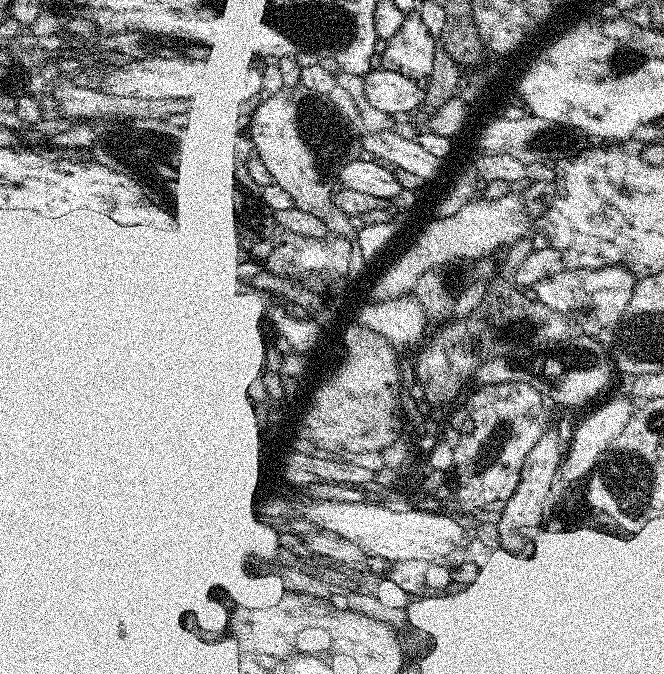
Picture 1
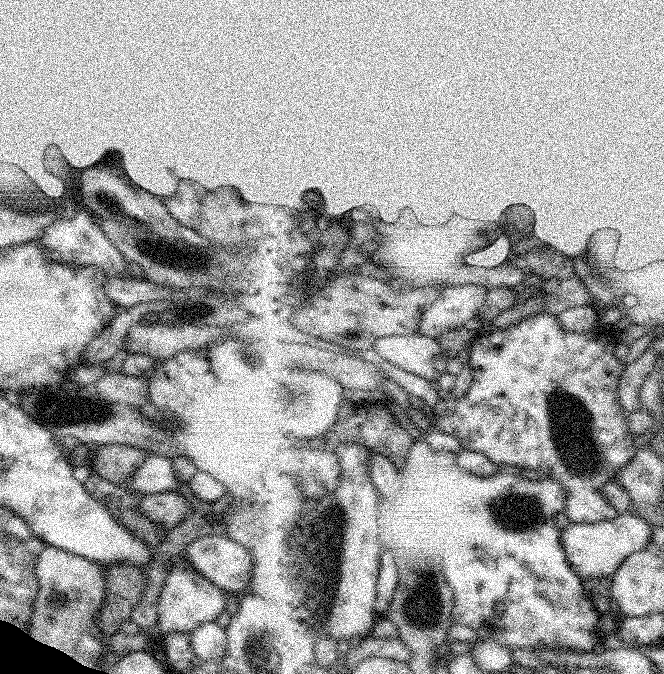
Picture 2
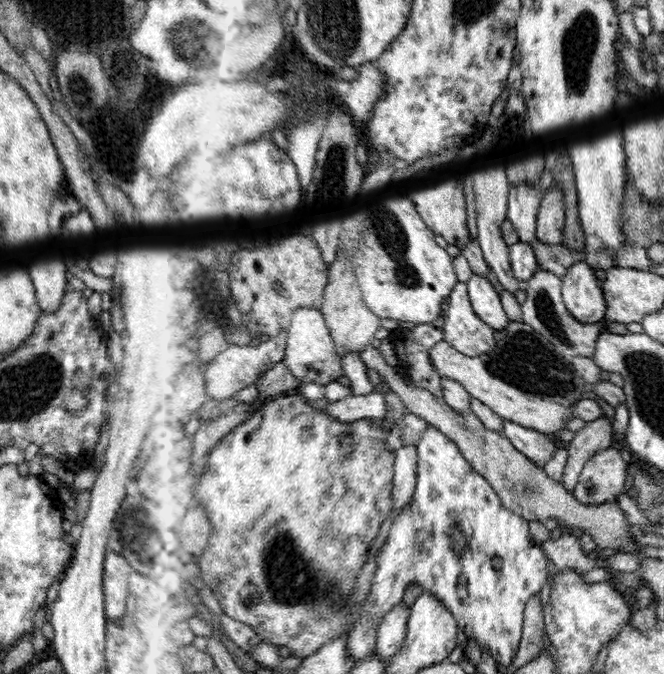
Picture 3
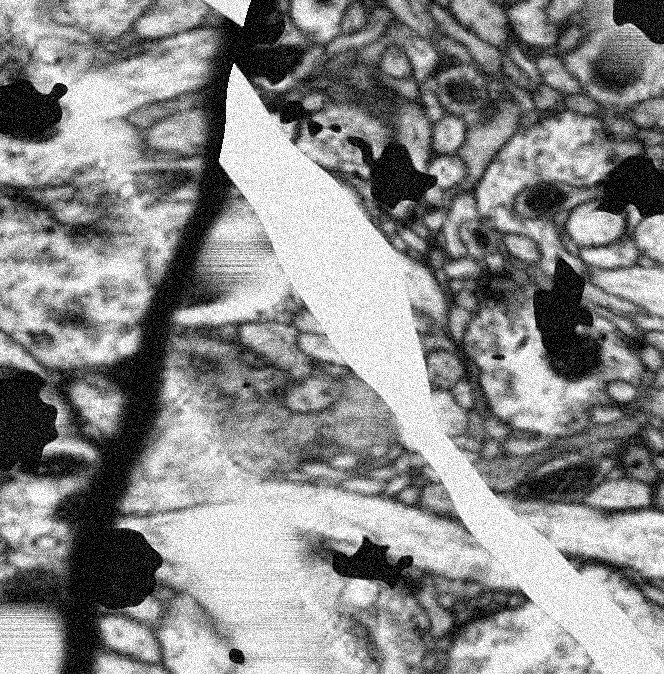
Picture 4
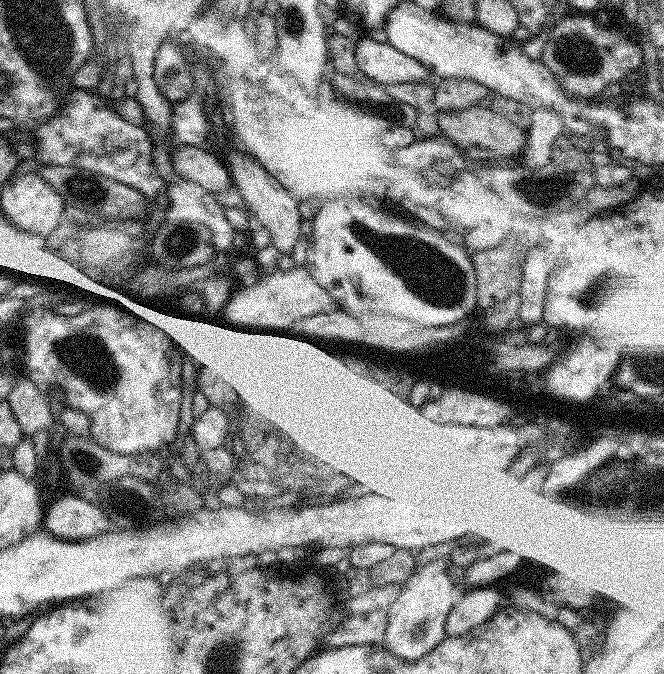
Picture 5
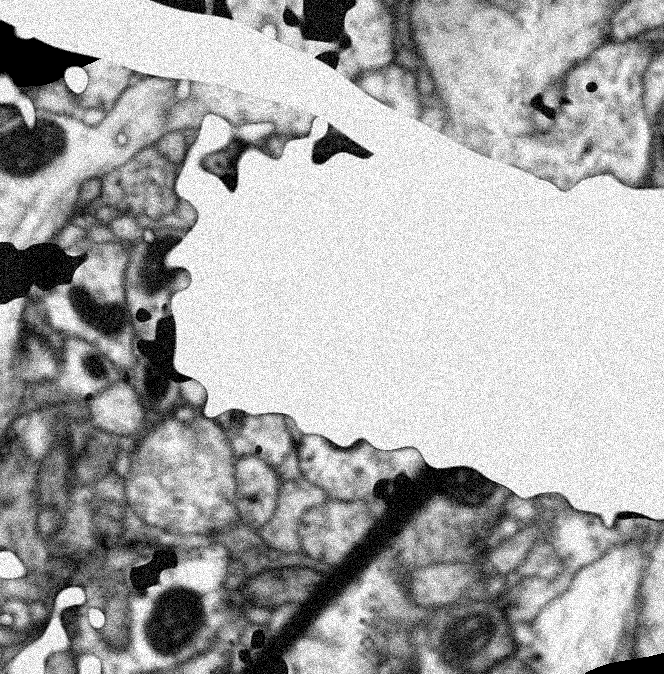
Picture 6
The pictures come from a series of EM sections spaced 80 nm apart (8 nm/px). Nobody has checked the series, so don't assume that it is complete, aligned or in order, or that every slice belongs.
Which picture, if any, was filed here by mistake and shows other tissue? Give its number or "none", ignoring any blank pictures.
6

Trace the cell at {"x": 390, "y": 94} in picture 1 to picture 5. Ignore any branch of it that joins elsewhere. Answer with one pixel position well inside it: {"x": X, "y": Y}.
{"x": 382, "y": 63}

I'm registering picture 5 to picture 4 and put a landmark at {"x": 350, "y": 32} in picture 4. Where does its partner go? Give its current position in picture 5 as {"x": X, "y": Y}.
{"x": 274, "y": 56}

